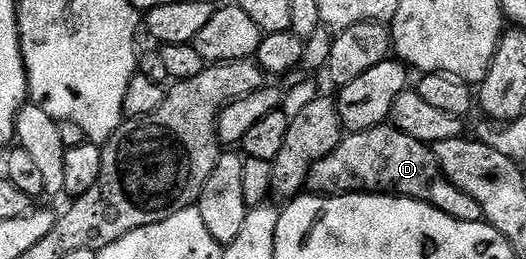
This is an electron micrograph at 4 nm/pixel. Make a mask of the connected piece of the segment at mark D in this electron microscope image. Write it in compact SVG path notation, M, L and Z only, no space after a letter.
M394 126L370 128L344 135L343 141L313 170L309 170L307 188L321 196L340 194L390 194L420 200L461 222L480 222L483 211L477 198L469 198L465 190L457 190L439 168L434 151L417 138L409 138Z

